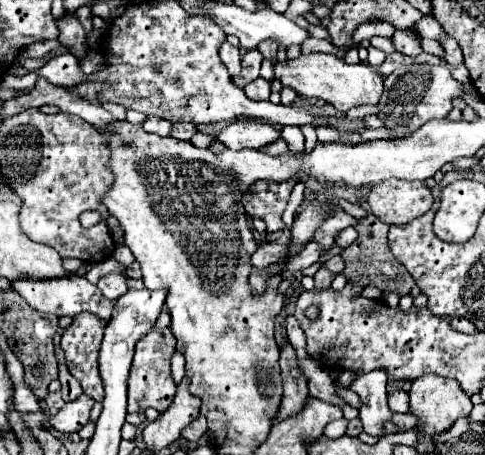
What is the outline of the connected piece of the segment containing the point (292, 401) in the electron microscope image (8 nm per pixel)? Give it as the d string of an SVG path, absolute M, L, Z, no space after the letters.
M288 339L280 347L280 351L282 351L280 353L280 367L282 367L282 381L284 381L284 397L282 397L280 411L276 417L290 417L290 415L296 415L296 411L300 411L302 405L306 403L308 381L304 379L306 375L298 367L296 351L288 343Z

